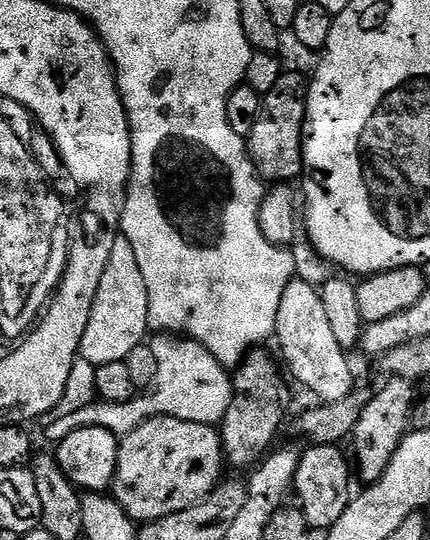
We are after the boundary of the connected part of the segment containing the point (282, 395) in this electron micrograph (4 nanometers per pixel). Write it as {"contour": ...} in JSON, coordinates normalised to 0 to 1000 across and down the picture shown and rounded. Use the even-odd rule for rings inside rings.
{"contour":[[[614,641],[588,644],[540,696],[540,743],[507,793],[533,869],[593,869],[595,861],[635,835],[644,820],[642,806],[649,804],[651,791],[670,770],[670,754],[679,748],[679,726],[660,706],[665,696],[656,687],[653,669],[640,659],[642,669],[619,646]]]}

